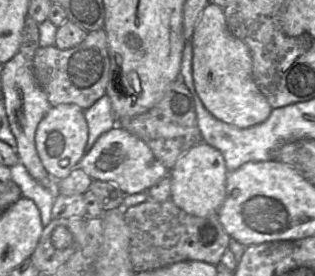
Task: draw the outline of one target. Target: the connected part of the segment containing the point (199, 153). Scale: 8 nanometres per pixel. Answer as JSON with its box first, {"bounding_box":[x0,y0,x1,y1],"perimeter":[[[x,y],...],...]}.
{"bounding_box":[170,141,228,216],"perimeter":[[[202,141],[185,152],[170,171],[172,180],[171,200],[179,208],[194,216],[217,215],[226,198],[228,173],[221,152]]]}

